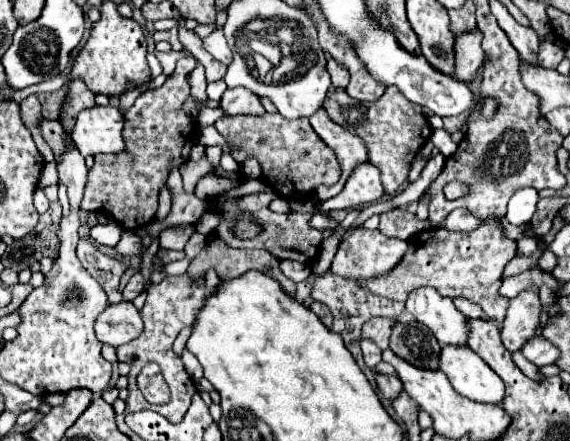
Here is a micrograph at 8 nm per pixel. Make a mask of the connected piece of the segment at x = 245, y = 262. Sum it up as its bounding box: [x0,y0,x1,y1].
[189,242,295,296]

